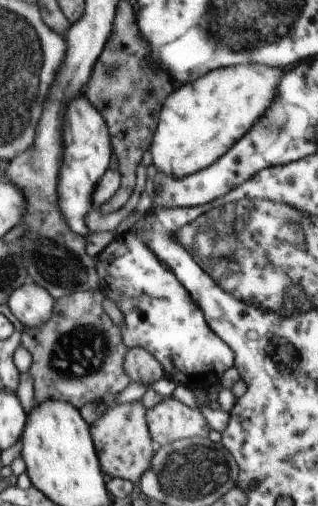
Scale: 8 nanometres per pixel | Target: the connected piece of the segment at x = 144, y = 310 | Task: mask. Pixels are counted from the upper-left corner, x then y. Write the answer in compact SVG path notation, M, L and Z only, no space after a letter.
M125 232L112 240L95 258L97 274L102 277L99 290L105 297L116 303L124 315L126 329L121 329L124 343L128 349L140 346L149 351L161 364L164 376L178 385L188 389L208 391L221 385L219 379L234 366L233 349L220 339L217 333L207 324L206 318L198 304L190 297L190 293L181 281L150 251L150 248L135 235Z

